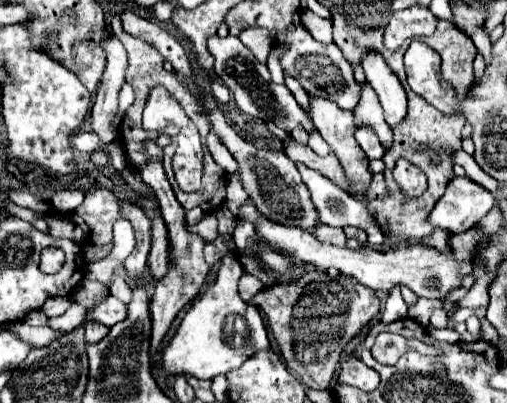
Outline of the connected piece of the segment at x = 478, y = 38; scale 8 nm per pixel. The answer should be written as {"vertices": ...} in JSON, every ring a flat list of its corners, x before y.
{"vertices":[[481,25,477,31,473,31,471,35,475,47,485,55,485,63,489,63,489,53,491,53,491,41,489,41,489,33,485,29,485,25]]}

